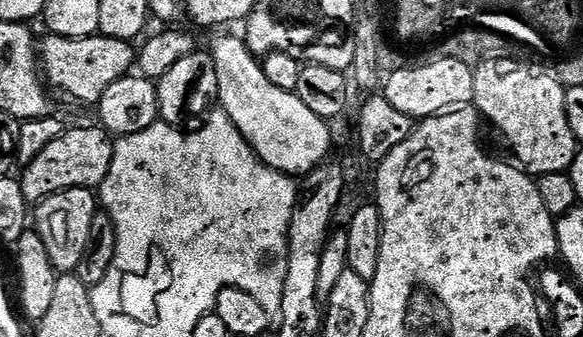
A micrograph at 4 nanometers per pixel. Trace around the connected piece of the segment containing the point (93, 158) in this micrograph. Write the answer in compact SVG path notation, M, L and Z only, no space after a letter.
M99 125L84 126L81 130L65 129L54 144L49 144L39 156L34 156L29 166L23 167L24 175L19 175L18 181L26 200L29 204L39 204L70 188L99 187L106 180L106 172L110 172L113 145L113 135Z

